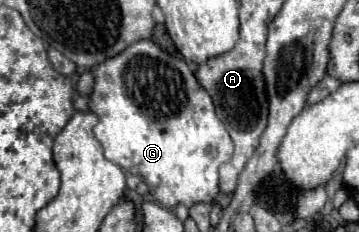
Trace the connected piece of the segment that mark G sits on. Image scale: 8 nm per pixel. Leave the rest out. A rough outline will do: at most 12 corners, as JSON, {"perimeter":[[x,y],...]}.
{"perimeter":[[150,39],[90,69],[104,157],[168,209],[234,151],[188,63]]}

